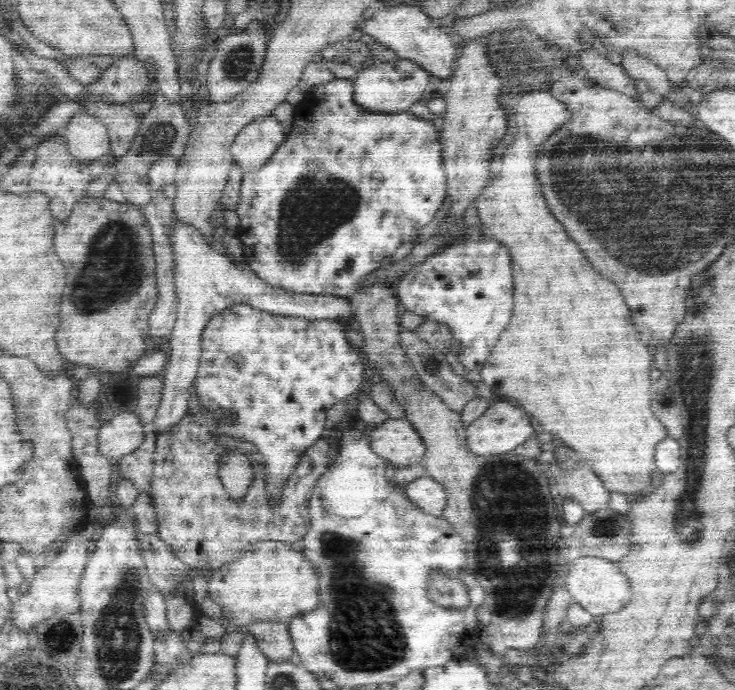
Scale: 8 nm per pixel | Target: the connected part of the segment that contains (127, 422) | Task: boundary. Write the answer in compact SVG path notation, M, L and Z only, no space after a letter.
M118 412L109 415L109 420L101 424L98 432L98 449L105 457L111 460L121 459L125 454L130 454L140 448L144 439L145 425L135 412Z

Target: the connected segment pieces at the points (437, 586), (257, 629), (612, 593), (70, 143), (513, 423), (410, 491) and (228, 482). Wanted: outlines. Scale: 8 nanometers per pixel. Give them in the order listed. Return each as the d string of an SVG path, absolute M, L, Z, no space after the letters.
M434 571L427 583L428 588L432 588L428 592L428 598L432 598L432 602L436 602L440 608L462 610L464 606L468 606L470 598L464 581L444 571Z
M260 621L240 628L247 636L258 641L258 647L268 660L280 662L296 659L294 641L286 623Z
M581 557L569 563L561 573L572 598L592 616L616 613L632 598L630 581L624 578L624 573L620 571L620 565L617 562L597 557Z
M82 110L70 118L64 129L68 151L76 160L89 161L112 155L108 129L99 118Z
M506 398L496 399L484 414L471 422L467 427L467 447L476 456L488 456L506 454L514 451L516 446L520 446L530 437L534 436L534 429L530 424L530 414L525 409Z
M427 474L415 479L403 487L407 498L416 504L425 514L441 516L446 508L446 490Z
M228 451L219 460L220 482L224 490L228 491L228 499L242 501L252 487L254 468L250 458L243 451Z

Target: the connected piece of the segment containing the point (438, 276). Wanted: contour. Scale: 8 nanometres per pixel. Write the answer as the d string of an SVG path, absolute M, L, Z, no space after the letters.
M483 238L479 241L464 241L447 244L438 252L427 257L408 271L394 286L394 292L401 304L401 309L410 310L421 317L448 325L452 331L453 340L458 340L462 348L476 350L476 360L468 362L466 370L472 368L480 372L486 363L486 354L495 348L500 334L512 318L514 306L514 278L512 278L511 254L508 249L495 240Z

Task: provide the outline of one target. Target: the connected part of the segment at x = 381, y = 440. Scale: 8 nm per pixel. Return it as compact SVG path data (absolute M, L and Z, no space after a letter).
M388 419L367 431L372 450L394 466L410 466L422 462L425 446L415 427L406 419Z

